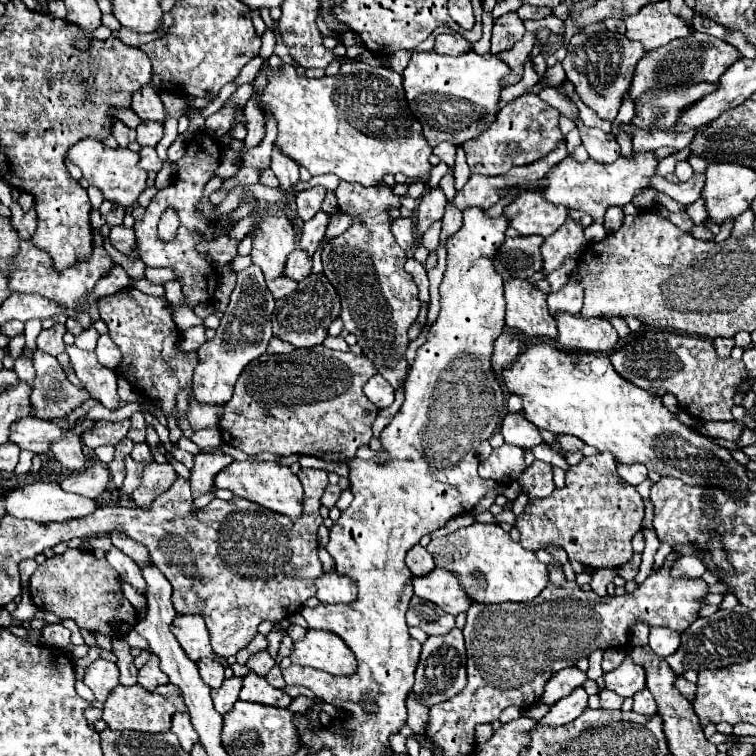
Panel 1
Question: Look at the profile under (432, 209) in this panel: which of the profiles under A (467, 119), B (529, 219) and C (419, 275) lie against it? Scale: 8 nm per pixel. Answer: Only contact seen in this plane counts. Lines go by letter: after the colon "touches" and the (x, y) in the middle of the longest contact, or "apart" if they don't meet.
A: apart
B: apart
C: apart

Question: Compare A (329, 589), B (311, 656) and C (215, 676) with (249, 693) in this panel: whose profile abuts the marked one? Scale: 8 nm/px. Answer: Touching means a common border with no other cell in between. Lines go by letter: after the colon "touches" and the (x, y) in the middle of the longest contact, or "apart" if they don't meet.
A: apart
B: apart
C: apart

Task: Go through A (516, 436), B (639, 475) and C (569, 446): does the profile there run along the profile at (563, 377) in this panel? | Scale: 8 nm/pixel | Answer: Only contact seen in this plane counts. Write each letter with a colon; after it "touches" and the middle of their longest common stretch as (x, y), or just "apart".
A: touches (529, 420)
B: touches (634, 462)
C: touches (572, 436)

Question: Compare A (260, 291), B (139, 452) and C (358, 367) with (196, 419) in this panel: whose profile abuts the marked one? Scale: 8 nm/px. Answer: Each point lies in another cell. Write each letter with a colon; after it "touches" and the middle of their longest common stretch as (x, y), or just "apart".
A: touches (205, 404)
B: apart
C: touches (219, 418)

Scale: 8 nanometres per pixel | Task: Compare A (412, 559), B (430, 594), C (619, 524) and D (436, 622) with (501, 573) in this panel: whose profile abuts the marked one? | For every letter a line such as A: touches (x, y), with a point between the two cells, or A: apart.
A: touches (431, 555)
B: touches (451, 573)
C: touches (525, 548)
D: apart

